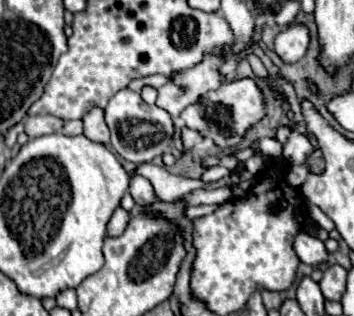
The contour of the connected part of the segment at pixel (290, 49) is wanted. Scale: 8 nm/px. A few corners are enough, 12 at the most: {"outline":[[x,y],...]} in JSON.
{"outline":[[290,25],[274,39],[274,53],[284,63],[306,55],[308,29]]}

